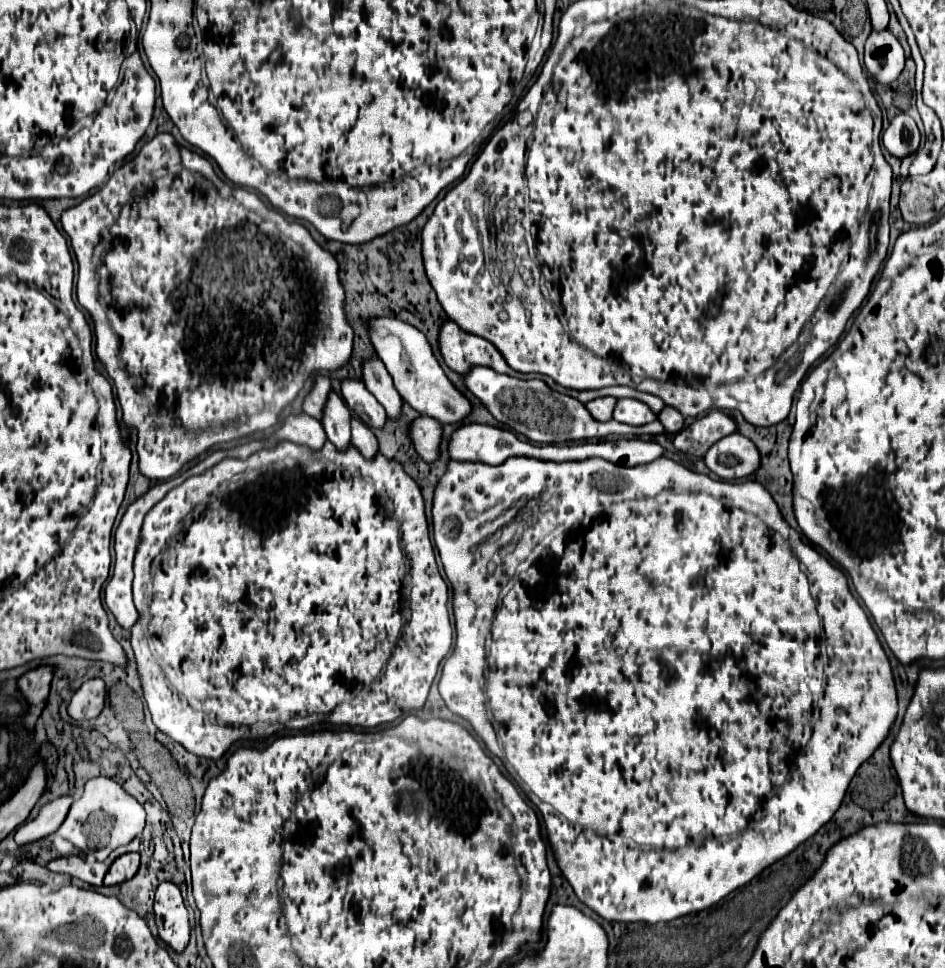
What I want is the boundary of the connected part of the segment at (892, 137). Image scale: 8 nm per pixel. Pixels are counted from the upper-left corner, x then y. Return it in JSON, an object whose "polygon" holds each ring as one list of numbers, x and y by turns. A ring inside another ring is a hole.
{"polygon":[[898,114,886,128,882,142,894,158,906,158,914,154,920,146,920,132,916,122,908,114]]}

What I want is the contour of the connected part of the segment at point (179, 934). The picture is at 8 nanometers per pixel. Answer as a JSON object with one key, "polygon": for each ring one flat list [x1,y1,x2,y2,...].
{"polygon":[[174,882,158,884,154,916,160,938,170,948,174,948,174,952,182,952,190,940,190,926,188,926,188,910,184,906,184,898]]}

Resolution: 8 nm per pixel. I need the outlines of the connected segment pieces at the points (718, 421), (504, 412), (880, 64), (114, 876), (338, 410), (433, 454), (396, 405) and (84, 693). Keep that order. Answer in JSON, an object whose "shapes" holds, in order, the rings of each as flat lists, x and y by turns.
{"shapes":[[[712,410,712,414,706,414,704,418,698,418,684,430,676,432,672,444,680,452,692,456,704,456,710,450,710,446,714,446,720,438,730,436,732,432,736,432,736,422,724,412]],[[480,366,470,370,468,376,464,378,466,378,466,388,490,410,490,414,498,422,506,424,508,428,516,430,518,434,538,444,560,444,560,442,576,442,576,440,606,438,606,436,624,436,624,438,634,438,644,434,670,436,660,422,652,422,648,426,628,426,616,420,596,422,580,400,562,394,558,390,552,390,542,380,520,380,508,374,500,374,492,368,480,368]],[[872,32,866,40,864,64,876,84,892,84,904,70,904,50,890,32]],[[124,854,124,856,116,858,104,878,104,884,116,886,116,884,130,880,134,876,134,872,138,870,138,864,140,864,140,854]],[[332,392,328,398,328,410,324,410,324,430,328,440,336,446,338,452,346,452,352,446,352,434,350,434,350,422,352,412,344,404,344,400]],[[420,416,412,424,412,442,428,464,436,462,440,456,440,444,442,444,442,422,430,416]],[[370,358,364,362,364,384,376,396,376,400,386,408,390,420,398,420,402,414,402,396,398,394,388,370,380,358]],[[102,678,86,680,72,696,68,704,68,714,74,720,92,720,100,716,106,706,106,684]]]}

